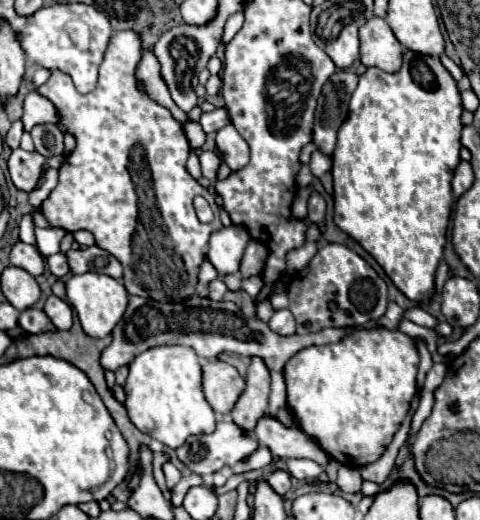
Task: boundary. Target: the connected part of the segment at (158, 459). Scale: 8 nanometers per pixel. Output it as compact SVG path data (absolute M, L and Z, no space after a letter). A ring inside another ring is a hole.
M153 452L153 474L155 474L155 480L157 480L163 496L169 500L171 494L169 494L169 490L167 490L167 486L165 486L165 476L163 476L163 470L161 470L161 466L163 466L165 462L167 462L167 456L165 456L163 452Z

